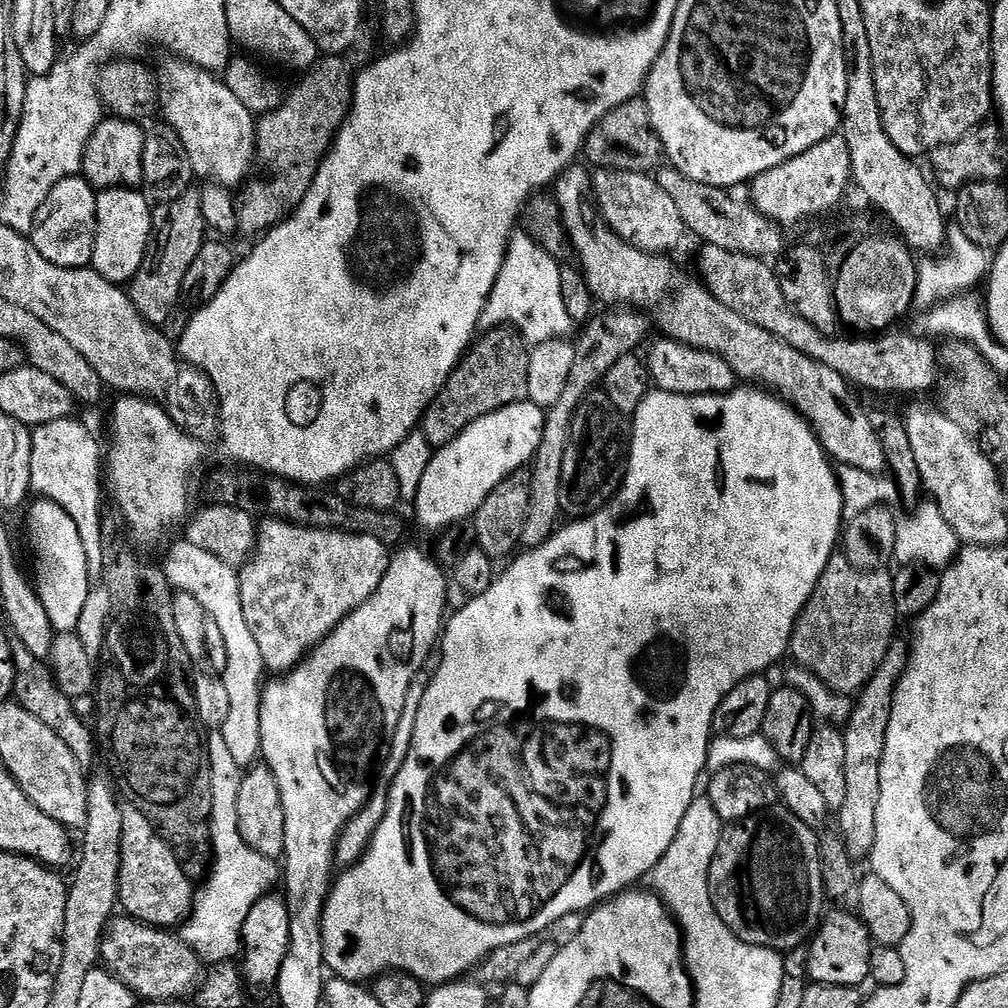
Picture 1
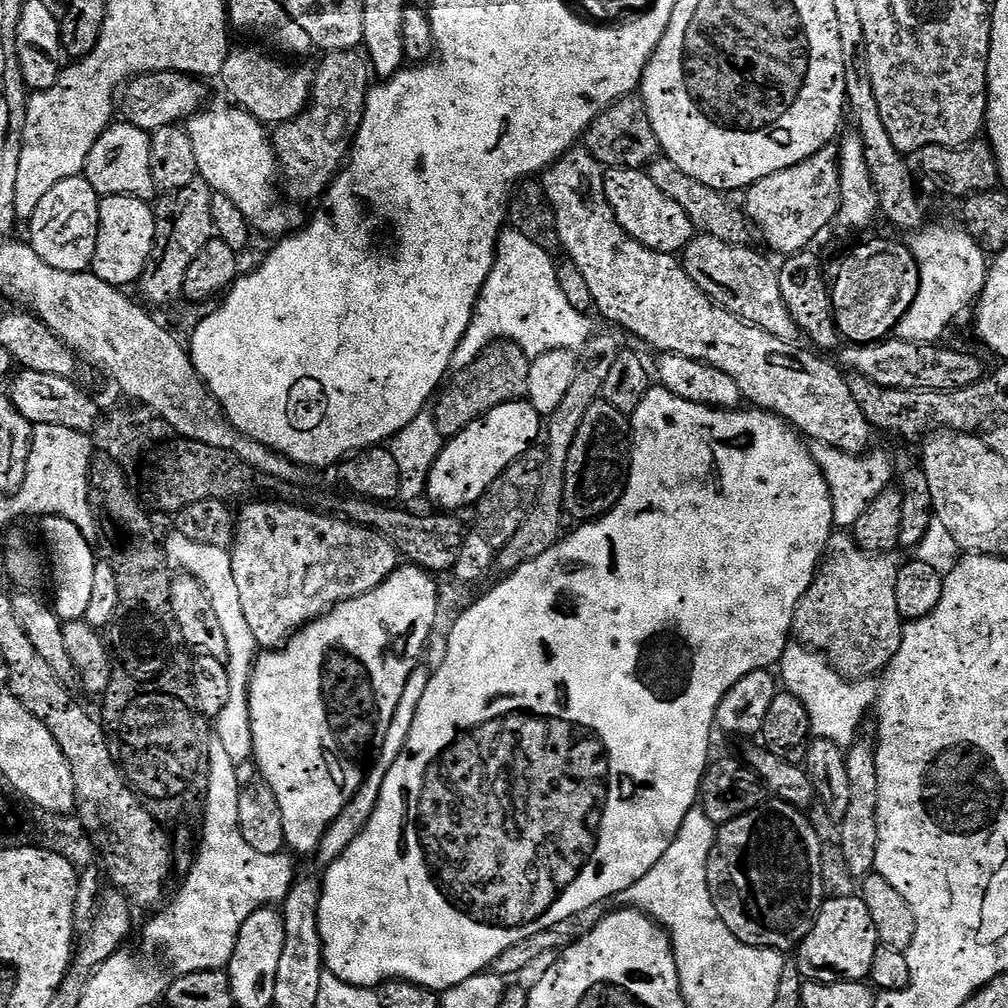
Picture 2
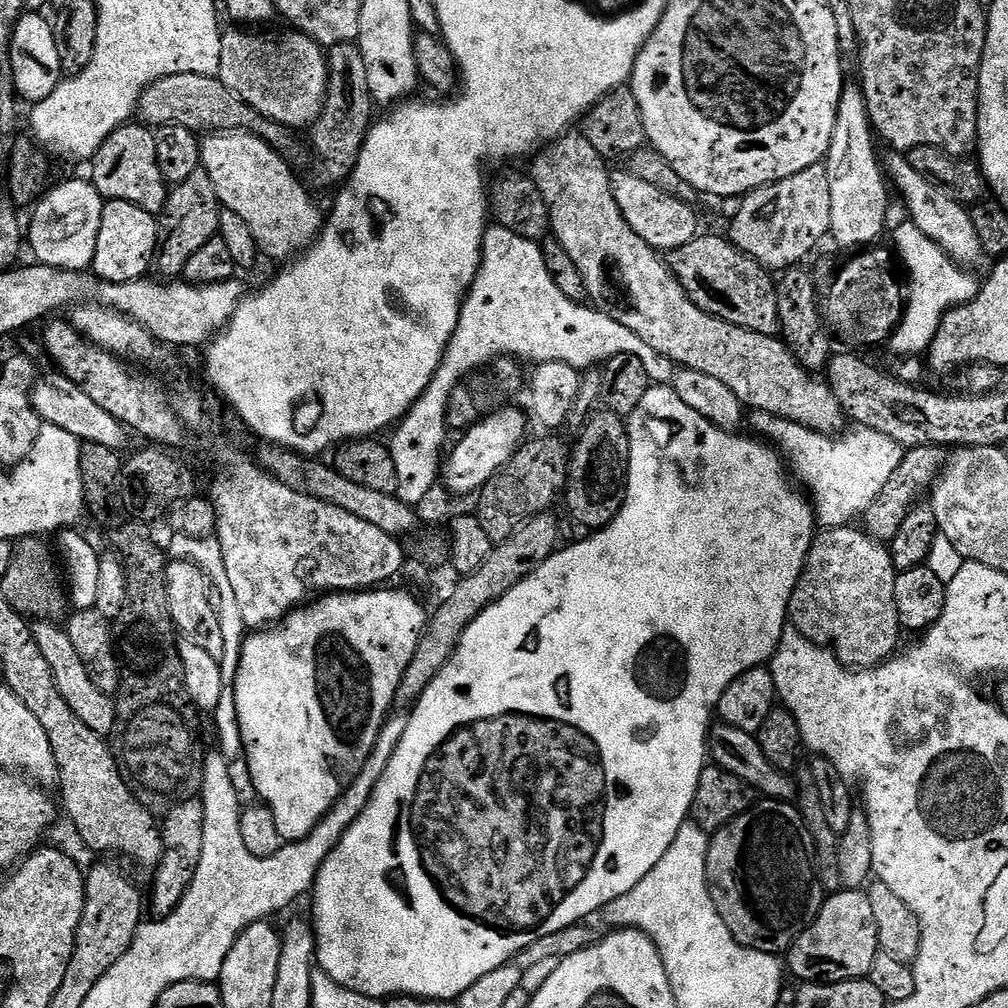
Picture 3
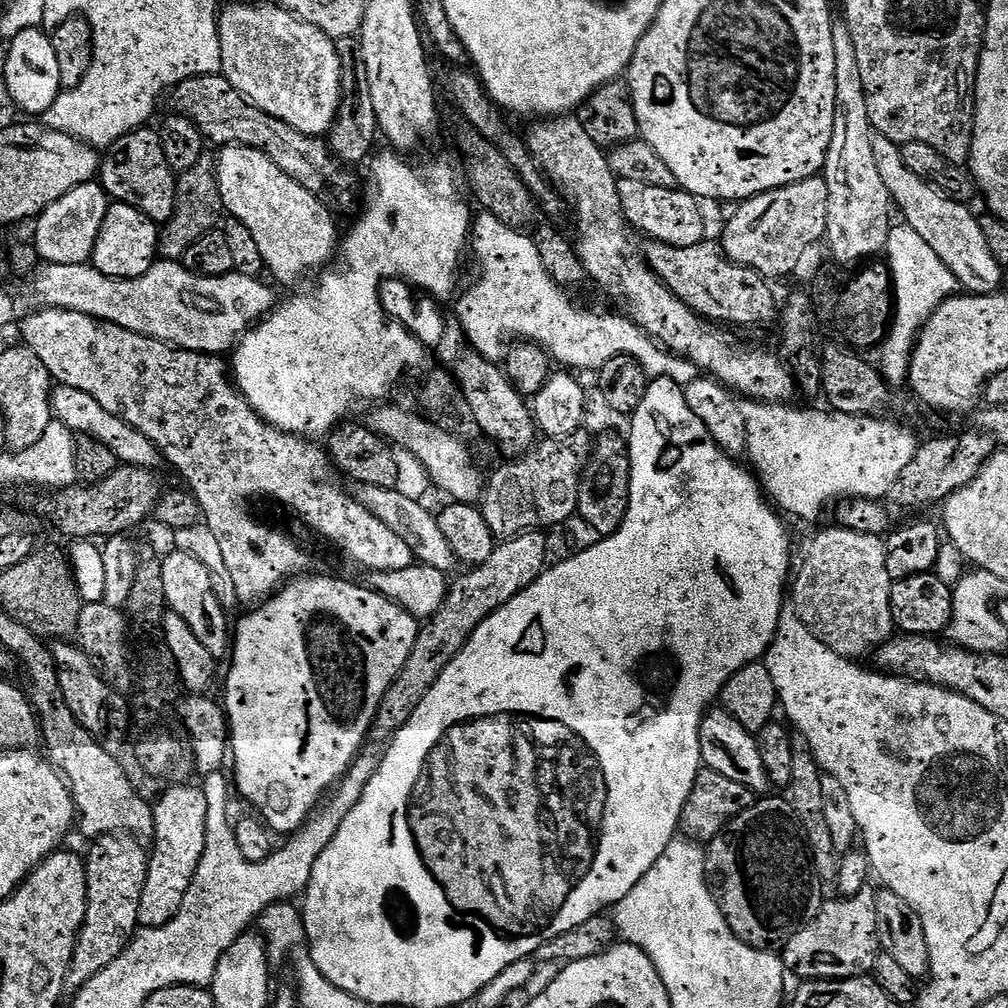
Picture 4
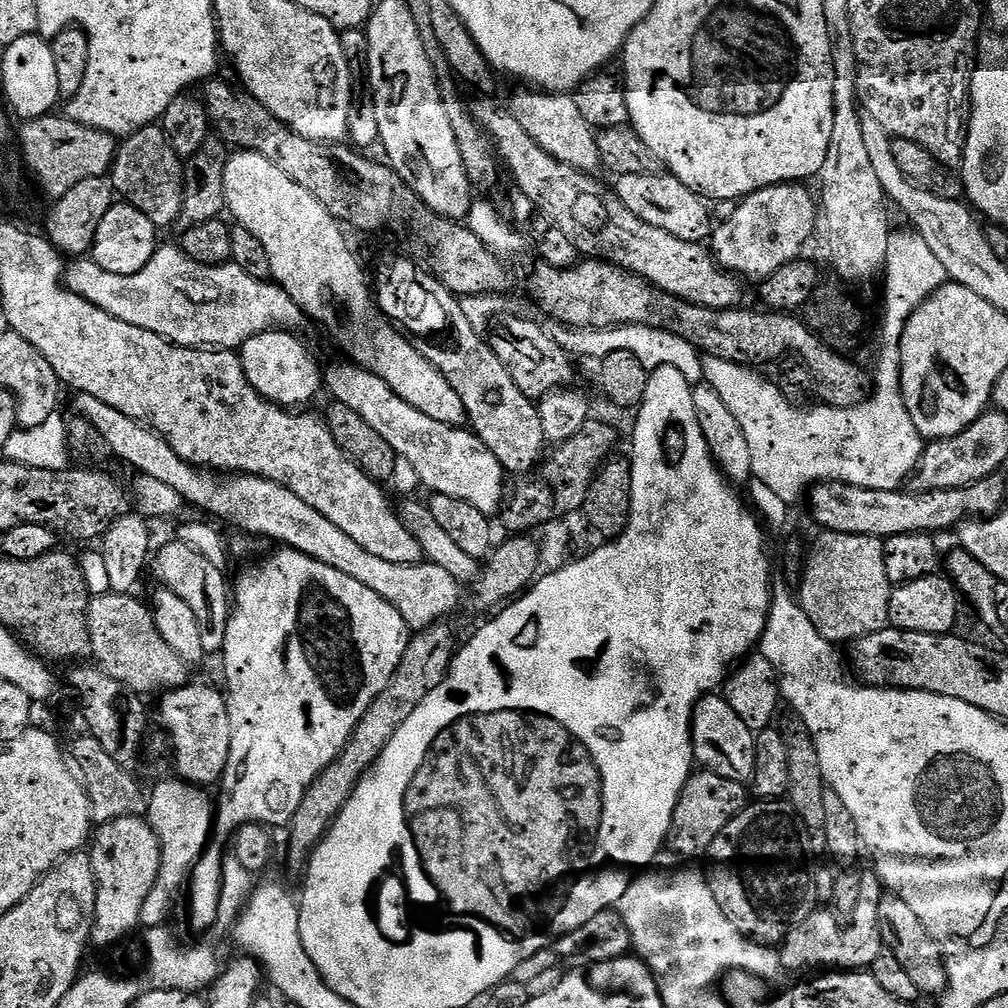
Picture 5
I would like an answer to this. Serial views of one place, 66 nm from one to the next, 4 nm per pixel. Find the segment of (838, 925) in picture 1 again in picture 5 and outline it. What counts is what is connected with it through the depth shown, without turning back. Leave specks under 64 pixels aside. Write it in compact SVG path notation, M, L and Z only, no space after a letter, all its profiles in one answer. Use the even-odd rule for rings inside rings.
M866 871L860 877L860 897L858 906L850 914L852 925L844 936L808 936L807 927L795 928L779 945L780 967L792 972L799 968L816 968L821 964L824 970L868 970L873 962L886 951L884 935L880 929L880 901L882 881L875 871Z

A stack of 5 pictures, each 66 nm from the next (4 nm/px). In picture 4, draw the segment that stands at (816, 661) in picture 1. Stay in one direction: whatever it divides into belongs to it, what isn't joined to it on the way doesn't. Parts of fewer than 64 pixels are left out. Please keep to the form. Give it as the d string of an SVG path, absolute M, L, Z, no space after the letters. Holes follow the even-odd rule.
M839 526L831 527L825 532L818 533L809 542L808 553L805 554L801 564L799 561L798 571L790 588L790 600L804 625L819 640L826 642L826 646L830 646L843 656L861 658L860 656L866 655L867 652L868 655L875 653L880 645L892 639L896 628L890 606L894 581L890 578L890 570L886 570L888 545L879 536L846 530Z

